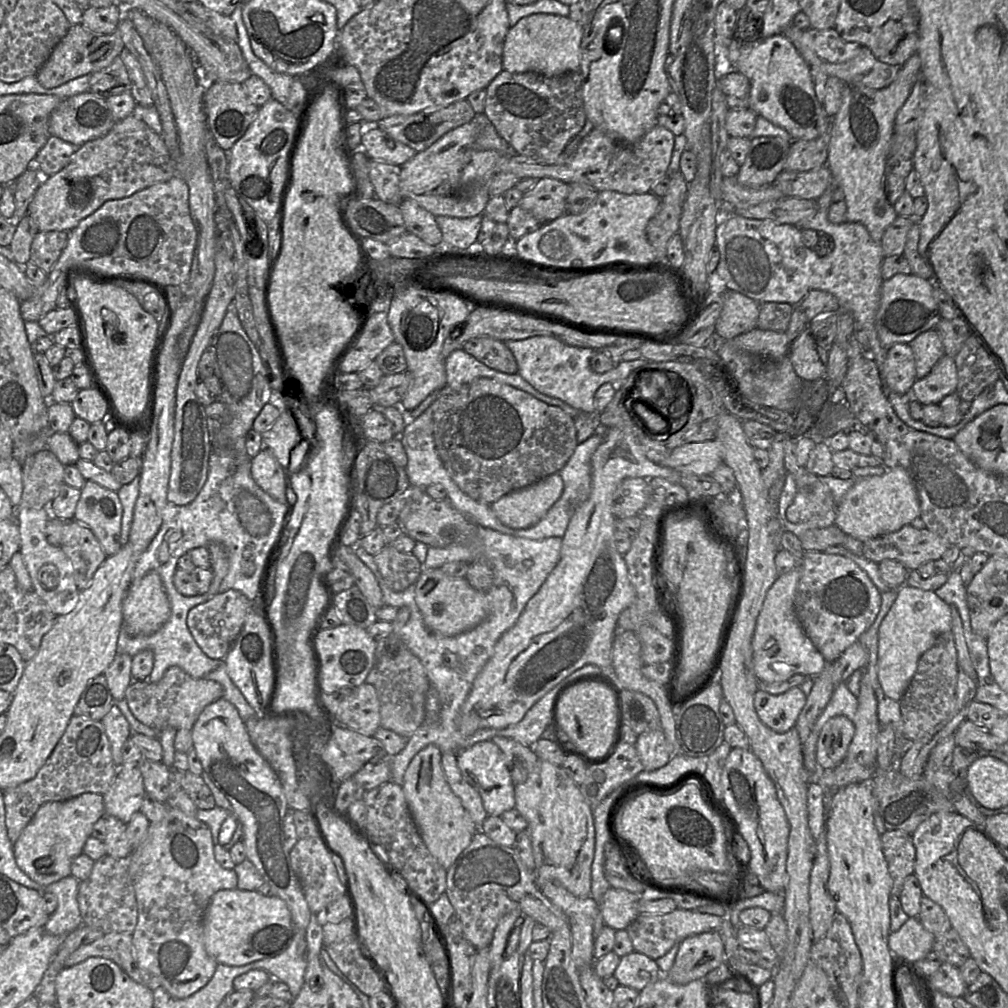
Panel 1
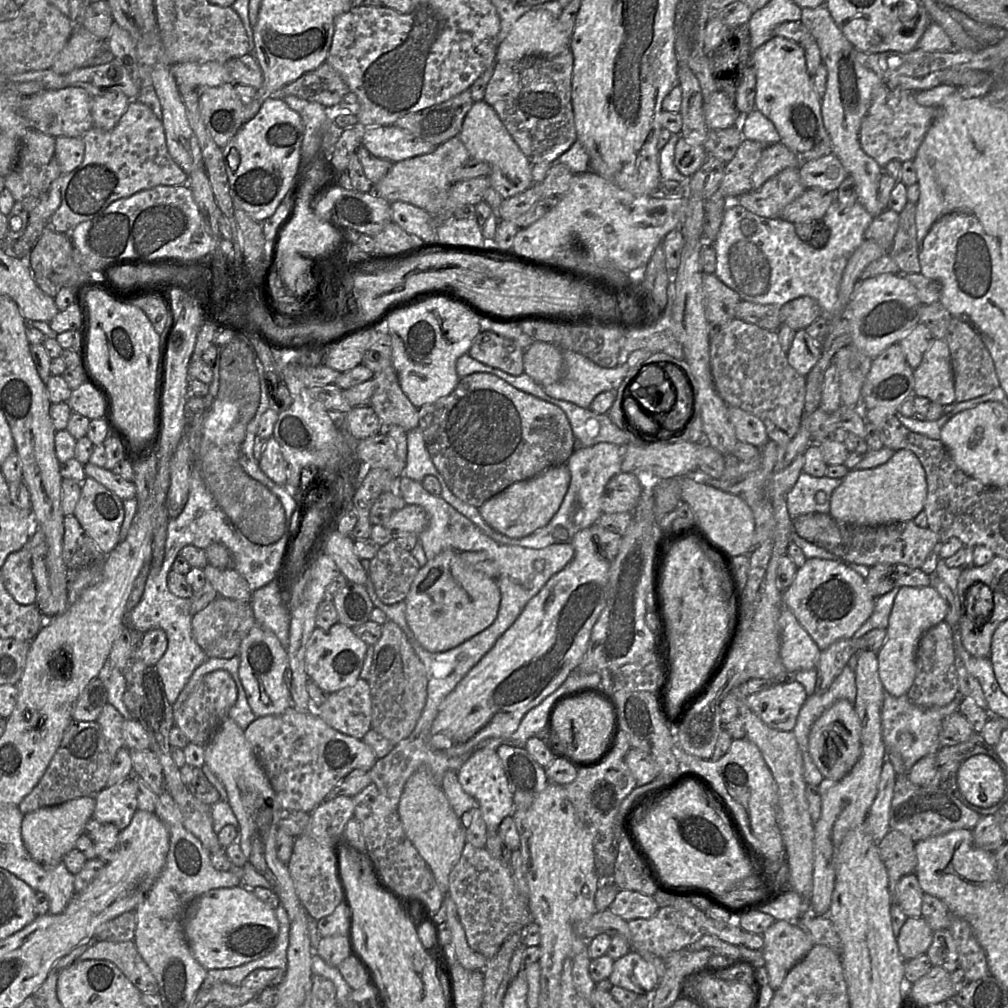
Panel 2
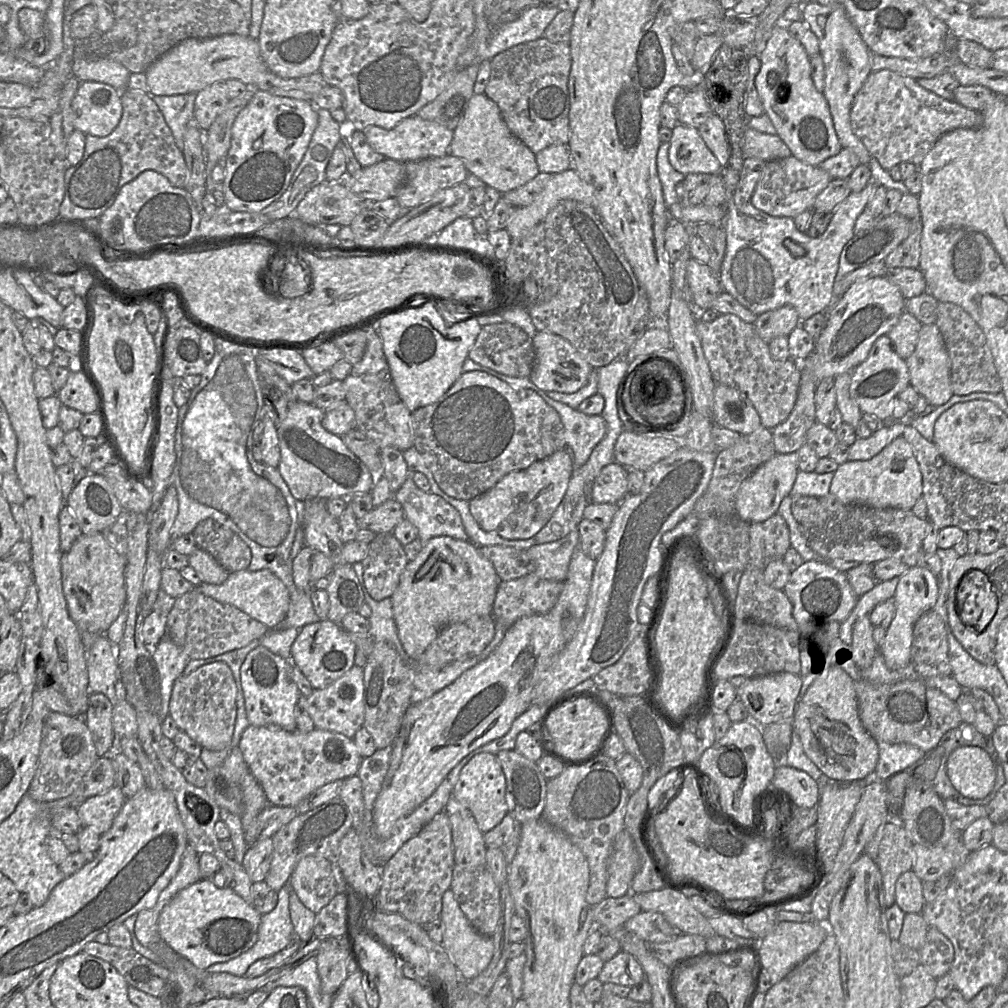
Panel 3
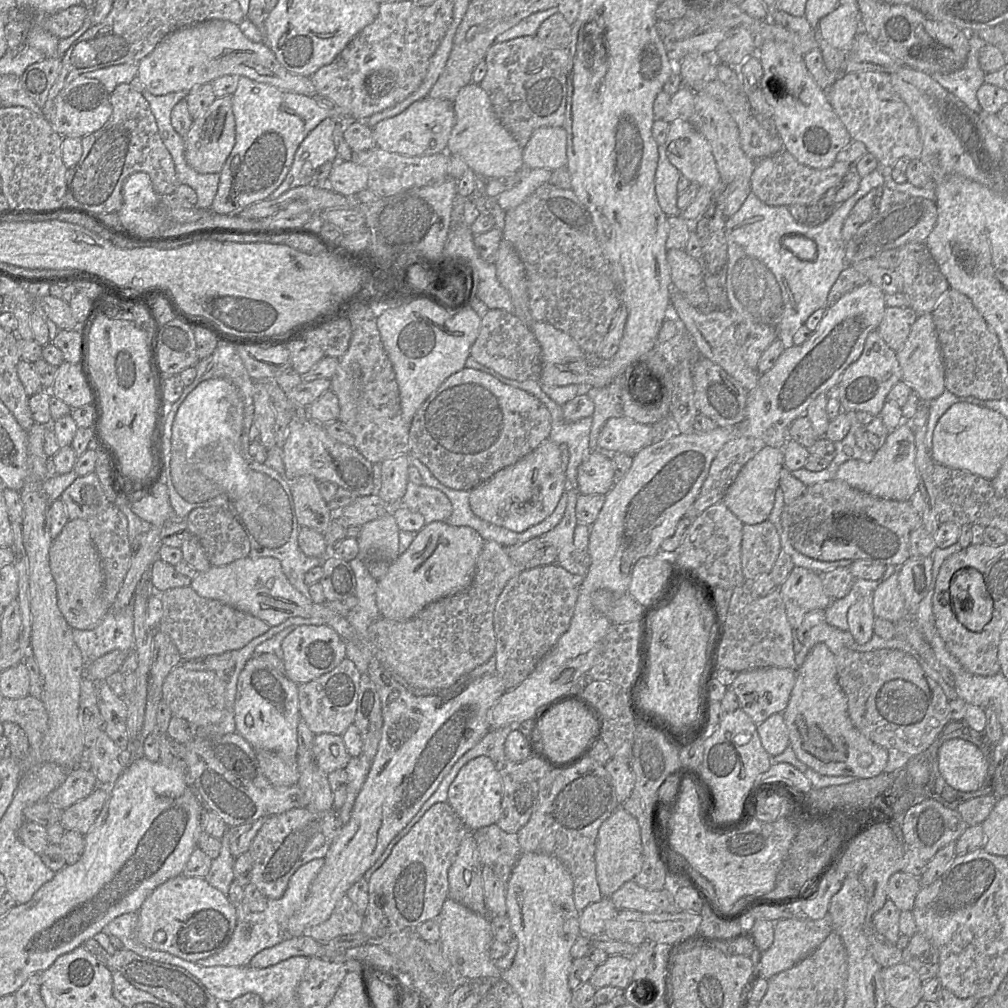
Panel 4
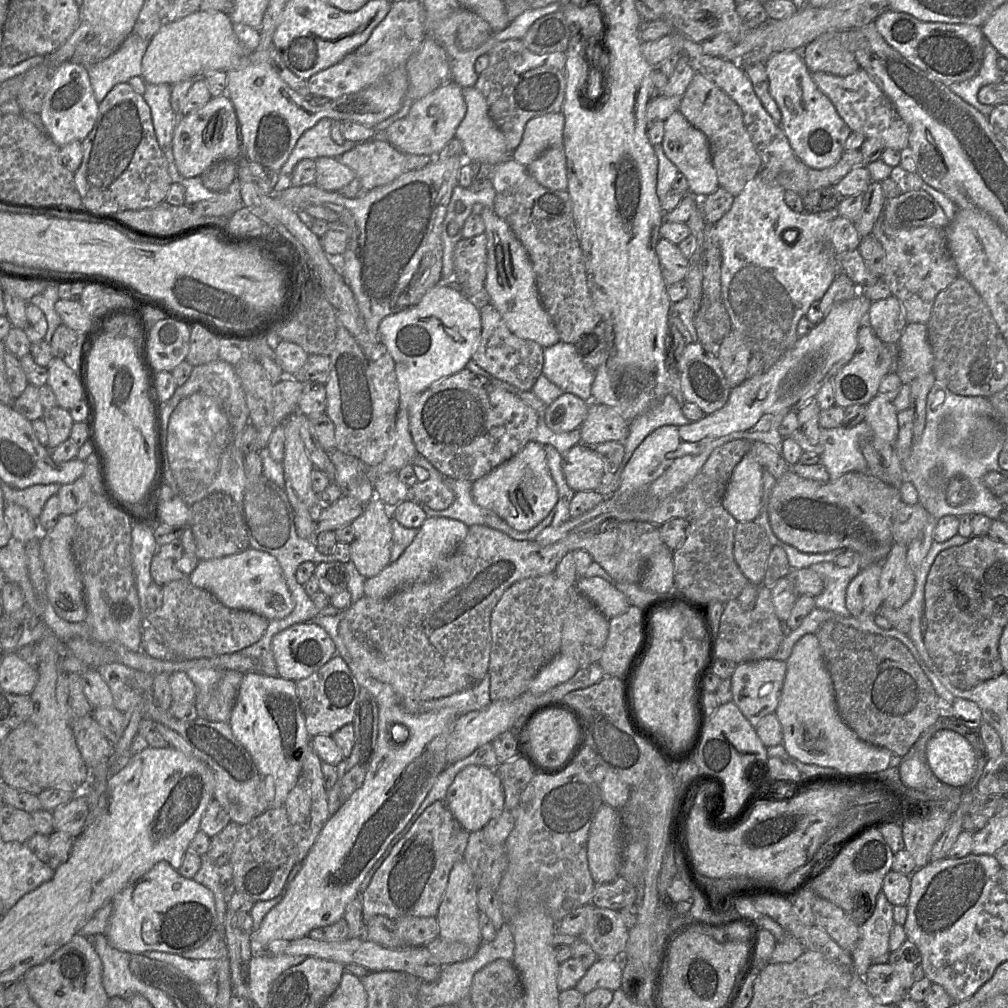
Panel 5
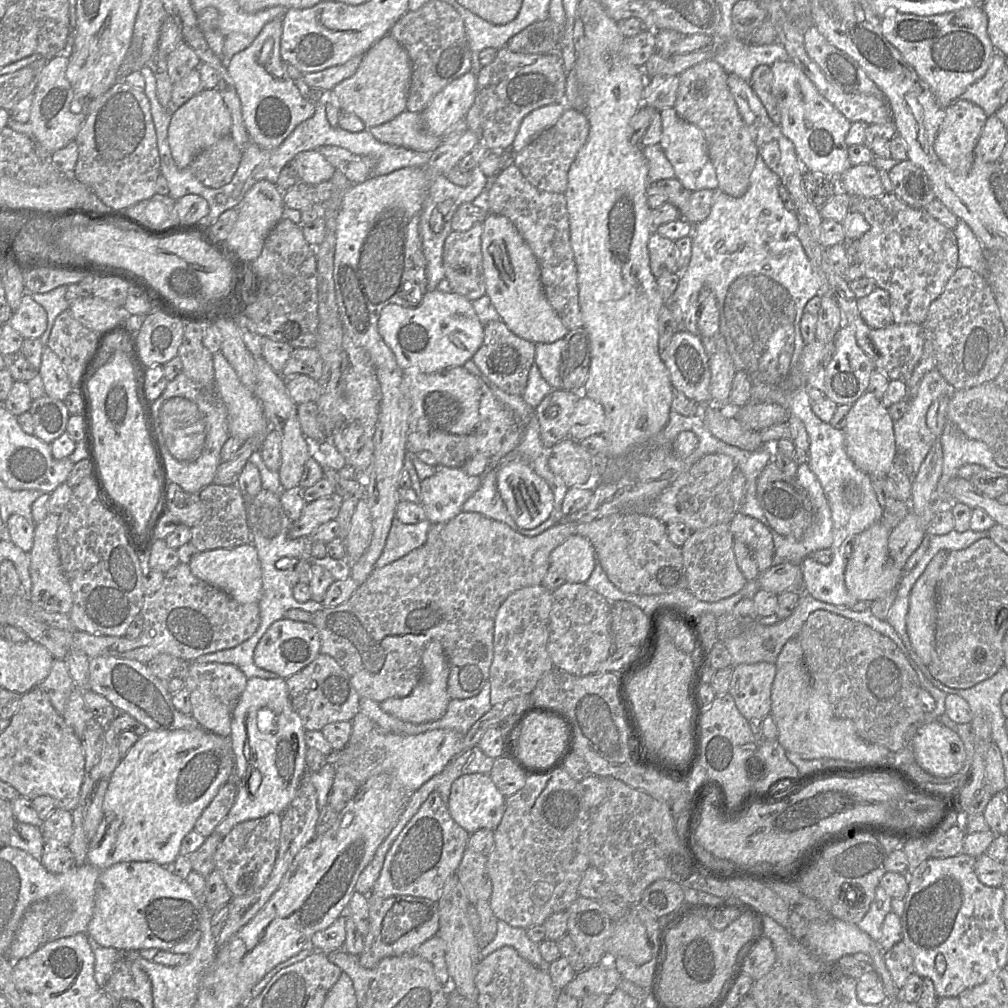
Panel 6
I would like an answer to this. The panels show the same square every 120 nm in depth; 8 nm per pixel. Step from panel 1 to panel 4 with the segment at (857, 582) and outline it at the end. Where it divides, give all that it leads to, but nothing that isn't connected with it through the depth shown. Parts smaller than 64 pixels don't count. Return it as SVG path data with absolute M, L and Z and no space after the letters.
M795 566L778 589L792 629L801 625L809 611L825 610L833 602L824 591L819 573L802 567Z

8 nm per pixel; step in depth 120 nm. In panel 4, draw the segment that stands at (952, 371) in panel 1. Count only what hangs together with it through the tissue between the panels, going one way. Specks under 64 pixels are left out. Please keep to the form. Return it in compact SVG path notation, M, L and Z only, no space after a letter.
M931 313L918 316L903 348L896 352L896 356L902 370L902 380L920 399L930 402L946 390L944 359Z

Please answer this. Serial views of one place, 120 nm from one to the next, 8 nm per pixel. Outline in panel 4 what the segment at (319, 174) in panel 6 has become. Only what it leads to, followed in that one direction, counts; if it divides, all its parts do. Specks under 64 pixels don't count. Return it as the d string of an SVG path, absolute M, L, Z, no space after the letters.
M334 160L328 187L341 195L353 198L361 190L367 189L368 171L352 161Z

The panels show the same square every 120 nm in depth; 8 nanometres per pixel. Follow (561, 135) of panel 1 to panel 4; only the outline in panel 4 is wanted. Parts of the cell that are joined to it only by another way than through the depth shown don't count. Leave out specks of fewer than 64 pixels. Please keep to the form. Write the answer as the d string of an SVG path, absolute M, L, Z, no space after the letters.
M536 35L523 36L505 42L494 42L486 53L485 61L487 72L478 85L488 94L498 120L522 148L538 128L564 127L568 91L569 47L568 49L549 48Z

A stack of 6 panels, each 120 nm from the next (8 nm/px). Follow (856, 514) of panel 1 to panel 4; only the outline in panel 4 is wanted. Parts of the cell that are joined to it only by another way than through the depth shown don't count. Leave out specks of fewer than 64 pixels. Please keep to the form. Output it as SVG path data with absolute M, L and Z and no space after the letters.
M903 421L885 436L881 447L876 450L870 462L846 461L838 468L834 478L878 498L909 501L918 489L919 483L915 463L914 434L909 421Z

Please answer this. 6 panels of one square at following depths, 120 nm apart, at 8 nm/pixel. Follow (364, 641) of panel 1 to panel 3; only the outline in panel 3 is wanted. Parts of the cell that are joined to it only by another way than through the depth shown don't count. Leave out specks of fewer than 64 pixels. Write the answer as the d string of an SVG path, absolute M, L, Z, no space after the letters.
M321 620L303 626L291 646L291 663L307 678L314 689L324 689L355 665L356 647L340 624Z

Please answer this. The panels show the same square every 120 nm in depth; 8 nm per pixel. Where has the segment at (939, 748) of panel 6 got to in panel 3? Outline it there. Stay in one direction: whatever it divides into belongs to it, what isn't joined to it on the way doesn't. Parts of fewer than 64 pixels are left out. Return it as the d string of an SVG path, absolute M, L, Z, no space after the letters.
M975 746L955 749L947 760L946 770L953 787L970 799L985 798L992 791L996 780L991 756Z

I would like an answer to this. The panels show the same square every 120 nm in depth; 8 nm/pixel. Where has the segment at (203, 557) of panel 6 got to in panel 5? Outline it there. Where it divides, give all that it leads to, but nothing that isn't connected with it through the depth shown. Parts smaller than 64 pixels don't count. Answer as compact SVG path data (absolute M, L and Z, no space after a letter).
M250 547L237 554L199 560L189 579L193 586L209 592L224 606L248 610L267 620L285 618L295 605L277 559Z

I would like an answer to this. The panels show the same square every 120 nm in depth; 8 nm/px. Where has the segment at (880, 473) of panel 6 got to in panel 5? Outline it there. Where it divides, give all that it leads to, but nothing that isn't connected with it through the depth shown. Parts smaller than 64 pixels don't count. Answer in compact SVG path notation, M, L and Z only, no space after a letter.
M877 394L865 406L865 422L870 426L873 437L894 446L898 436L898 411L883 396Z

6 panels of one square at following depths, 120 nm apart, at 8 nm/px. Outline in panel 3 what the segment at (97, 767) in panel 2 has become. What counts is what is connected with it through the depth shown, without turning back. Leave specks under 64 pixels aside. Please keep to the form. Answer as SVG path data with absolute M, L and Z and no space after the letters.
M50 711L45 718L38 766L28 795L38 802L52 802L72 795L85 774L98 759L92 735L83 717L71 717Z

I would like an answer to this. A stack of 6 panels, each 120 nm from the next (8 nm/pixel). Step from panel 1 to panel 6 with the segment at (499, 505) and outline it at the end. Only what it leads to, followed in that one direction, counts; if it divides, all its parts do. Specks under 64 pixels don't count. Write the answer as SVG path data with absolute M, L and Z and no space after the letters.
M513 452L501 461L497 470L497 489L514 522L521 528L534 529L554 512L554 495L547 482L528 463L512 459Z

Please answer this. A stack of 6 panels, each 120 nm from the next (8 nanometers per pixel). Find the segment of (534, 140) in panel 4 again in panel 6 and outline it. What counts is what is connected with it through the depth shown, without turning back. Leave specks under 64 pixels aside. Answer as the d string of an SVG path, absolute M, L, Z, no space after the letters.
M558 102L540 107L527 114L523 118L512 143L512 152L520 152L534 139L536 139L543 131L553 126L564 113L565 109L565 103Z

